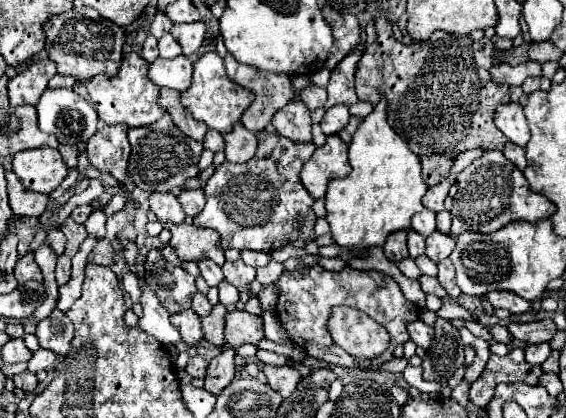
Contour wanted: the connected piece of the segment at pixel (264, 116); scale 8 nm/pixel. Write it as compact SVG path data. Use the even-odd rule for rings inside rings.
M227 53L227 57L225 57L225 69L227 69L227 75L233 81L241 83L243 87L247 87L249 91L253 91L253 95L255 95L255 101L247 107L247 111L241 117L243 127L249 129L249 131L253 131L253 133L263 131L271 123L273 115L279 109L283 109L283 105L287 105L287 103L291 103L295 99L295 91L293 91L293 85L291 85L291 75L287 75L287 73L267 73L267 71L259 71L255 67L249 67L249 65L243 65L243 63L235 61L231 53Z

